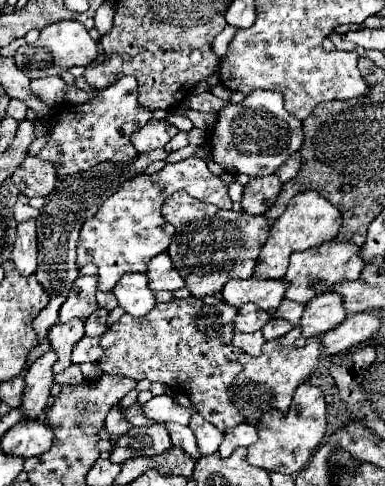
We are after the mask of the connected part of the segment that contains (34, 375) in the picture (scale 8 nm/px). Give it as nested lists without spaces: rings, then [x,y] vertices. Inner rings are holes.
[[[49,350],[27,370],[23,402],[19,406],[25,414],[25,420],[37,420],[43,408],[47,406],[49,390],[53,386],[53,372],[51,372],[53,364],[55,364],[55,352]]]

